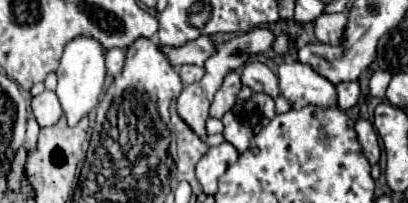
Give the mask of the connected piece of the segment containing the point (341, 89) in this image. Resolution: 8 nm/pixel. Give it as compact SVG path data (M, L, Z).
M343 82L343 84L339 84L337 86L337 96L339 96L339 100L337 100L339 108L347 110L347 108L355 106L357 100L359 100L359 82Z

